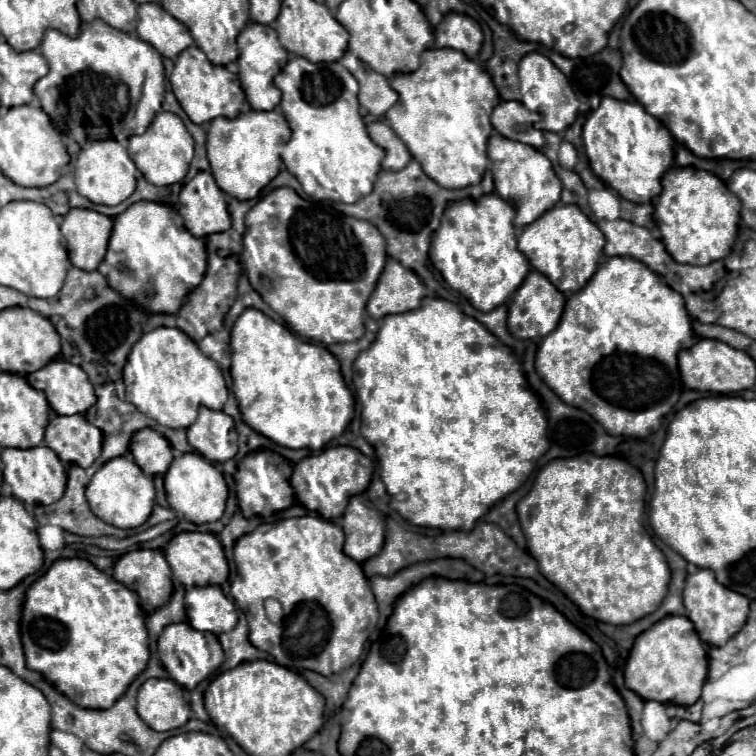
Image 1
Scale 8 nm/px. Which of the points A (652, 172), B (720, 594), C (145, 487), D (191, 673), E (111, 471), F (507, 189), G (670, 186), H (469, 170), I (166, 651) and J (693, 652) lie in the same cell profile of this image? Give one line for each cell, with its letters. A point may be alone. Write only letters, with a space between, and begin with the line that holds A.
A
B
C E
D I
F
G
H
J

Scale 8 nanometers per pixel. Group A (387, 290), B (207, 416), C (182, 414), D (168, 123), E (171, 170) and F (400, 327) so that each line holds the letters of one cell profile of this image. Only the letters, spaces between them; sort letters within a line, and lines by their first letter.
A
B
C
D E
F

